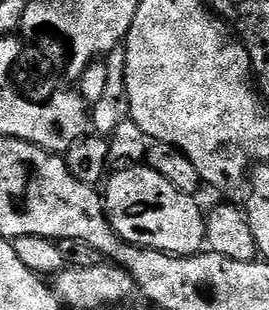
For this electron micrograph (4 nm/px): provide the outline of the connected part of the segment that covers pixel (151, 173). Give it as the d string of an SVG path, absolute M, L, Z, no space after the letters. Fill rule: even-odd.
M137 166L113 171L103 185L102 199L112 229L127 244L153 248L169 256L195 256L205 247L205 209L196 205L195 195L170 186L158 170Z

